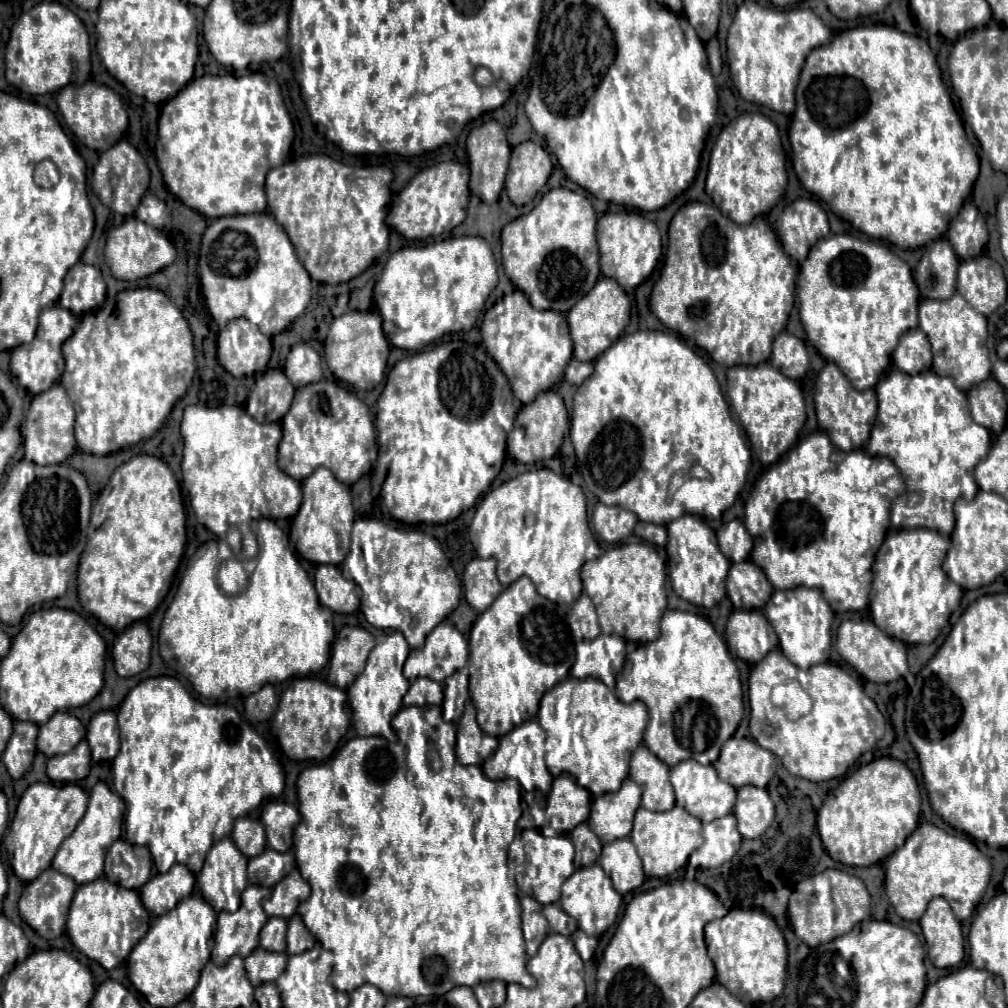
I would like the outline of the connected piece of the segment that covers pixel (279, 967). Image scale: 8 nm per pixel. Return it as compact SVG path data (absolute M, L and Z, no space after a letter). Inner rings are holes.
M256 947L244 959L244 967L250 983L256 987L264 981L276 981L276 977L284 971L286 961L288 961L286 953L272 953L272 951L264 951L262 947Z

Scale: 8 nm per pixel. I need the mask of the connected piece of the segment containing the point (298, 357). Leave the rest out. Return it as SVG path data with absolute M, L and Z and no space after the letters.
M298 343L290 349L286 357L284 373L294 387L304 387L310 385L312 381L320 381L322 379L320 355L308 343Z

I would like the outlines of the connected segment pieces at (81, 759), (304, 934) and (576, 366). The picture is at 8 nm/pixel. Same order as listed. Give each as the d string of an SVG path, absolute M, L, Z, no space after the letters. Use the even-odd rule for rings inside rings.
M82 739L70 753L50 757L46 771L54 783L76 783L88 775L90 761L88 741Z
M298 913L288 919L288 935L286 935L286 939L288 939L288 949L286 949L288 955L304 953L304 949L312 949L314 943L316 943L316 939L304 927L304 923L302 923Z
M572 359L564 371L564 379L570 383L570 385L582 385L590 375L594 373L594 367L592 363L582 363L582 361L576 361Z

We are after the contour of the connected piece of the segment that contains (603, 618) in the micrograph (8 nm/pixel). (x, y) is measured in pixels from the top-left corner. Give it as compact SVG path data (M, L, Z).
M626 543L608 549L594 561L582 565L584 593L592 599L600 629L610 635L610 629L630 641L654 641L660 635L660 617L666 611L666 567L664 559L648 543Z

